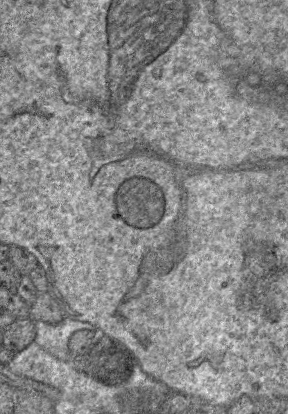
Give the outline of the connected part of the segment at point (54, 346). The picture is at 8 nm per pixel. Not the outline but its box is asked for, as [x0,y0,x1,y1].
[34,318,83,362]

